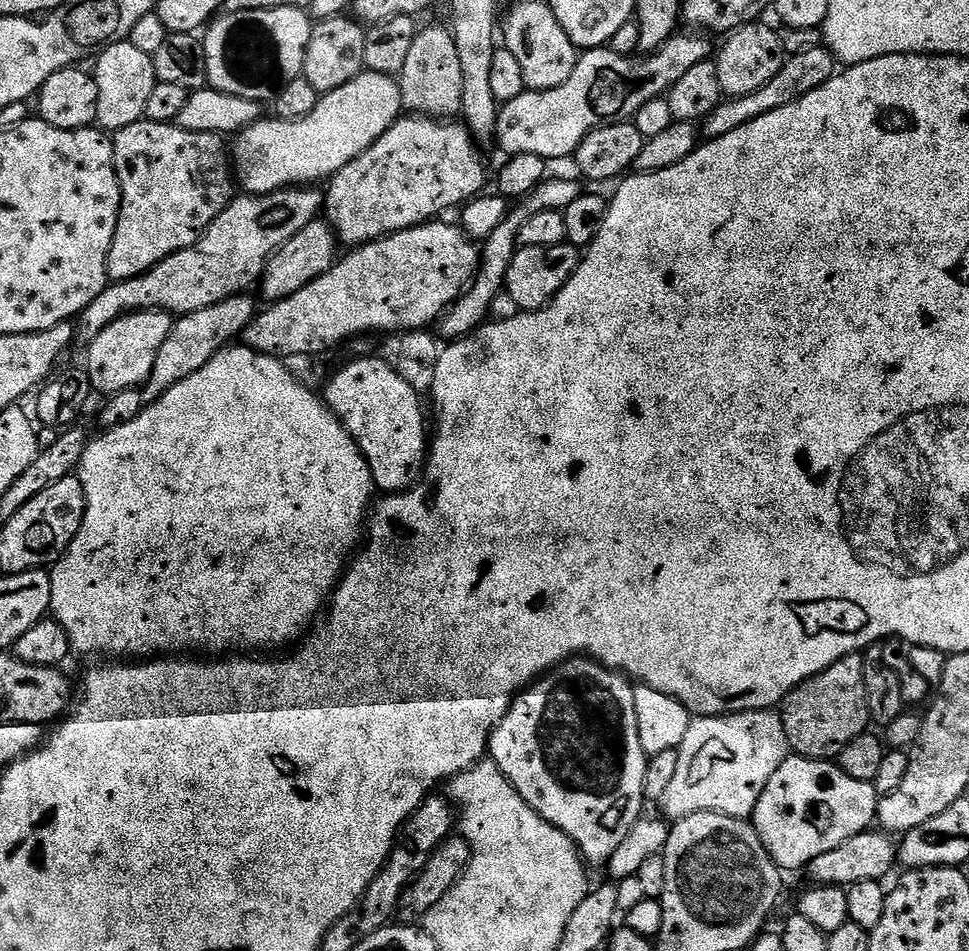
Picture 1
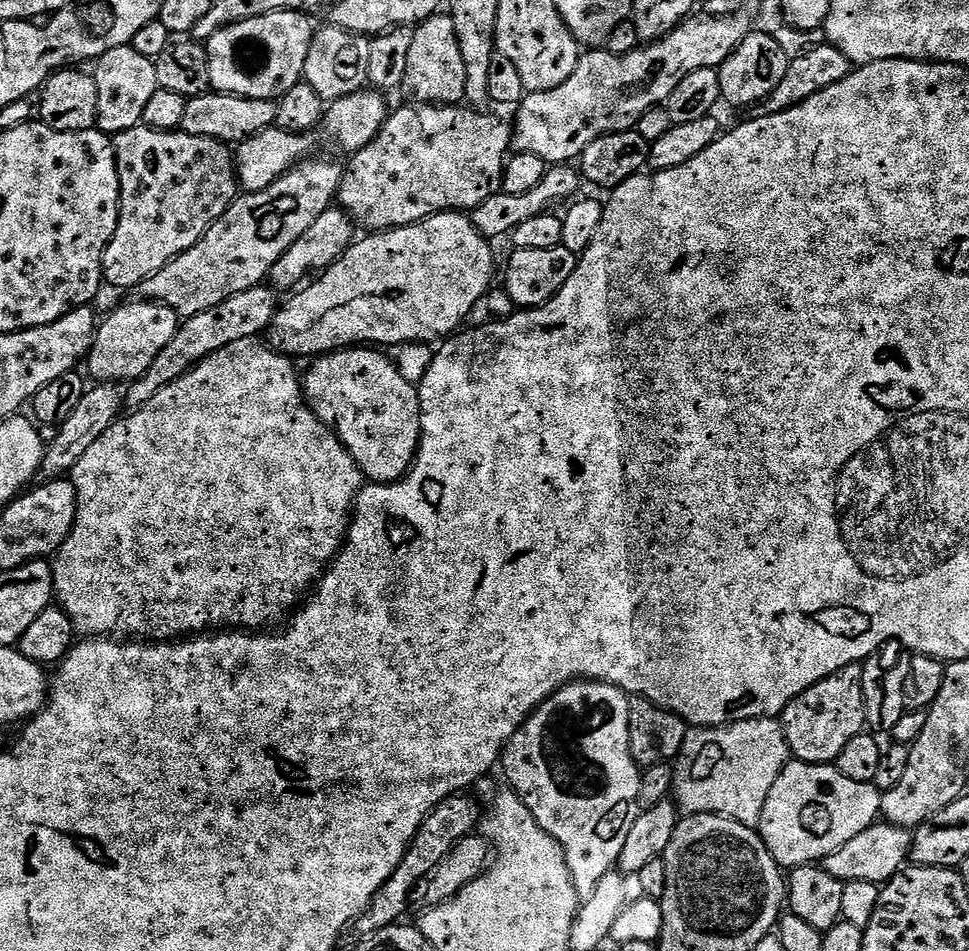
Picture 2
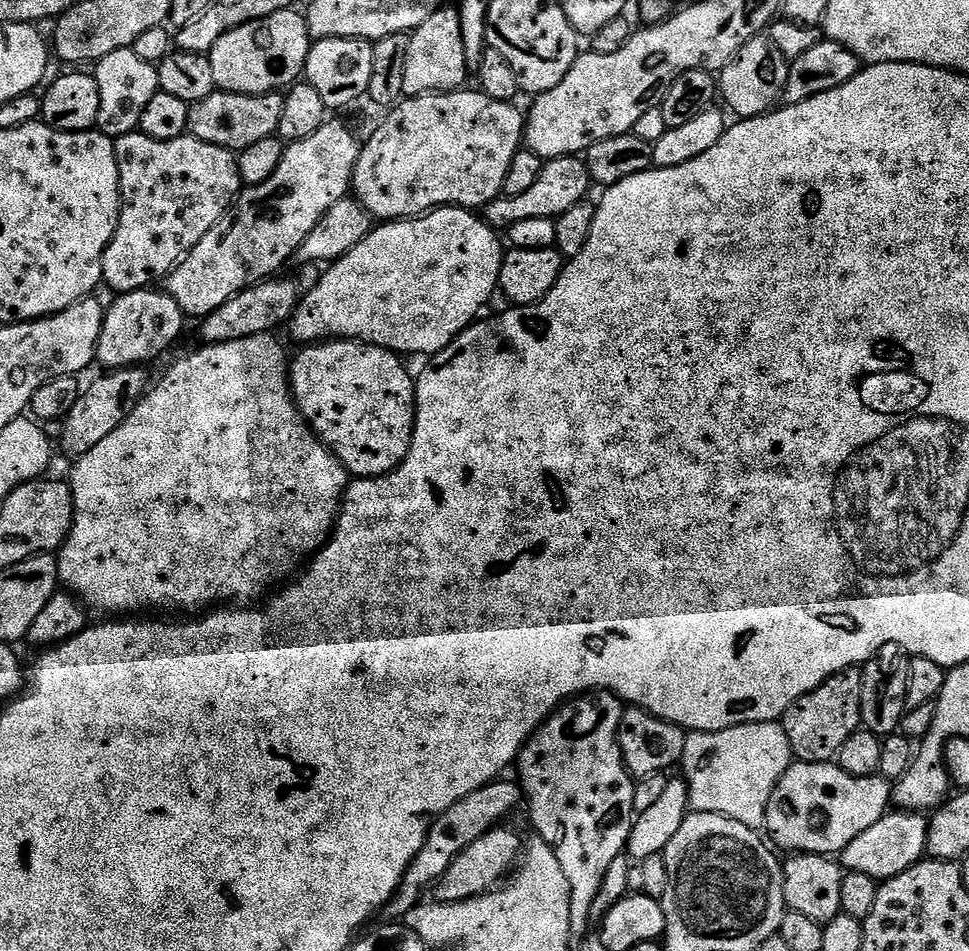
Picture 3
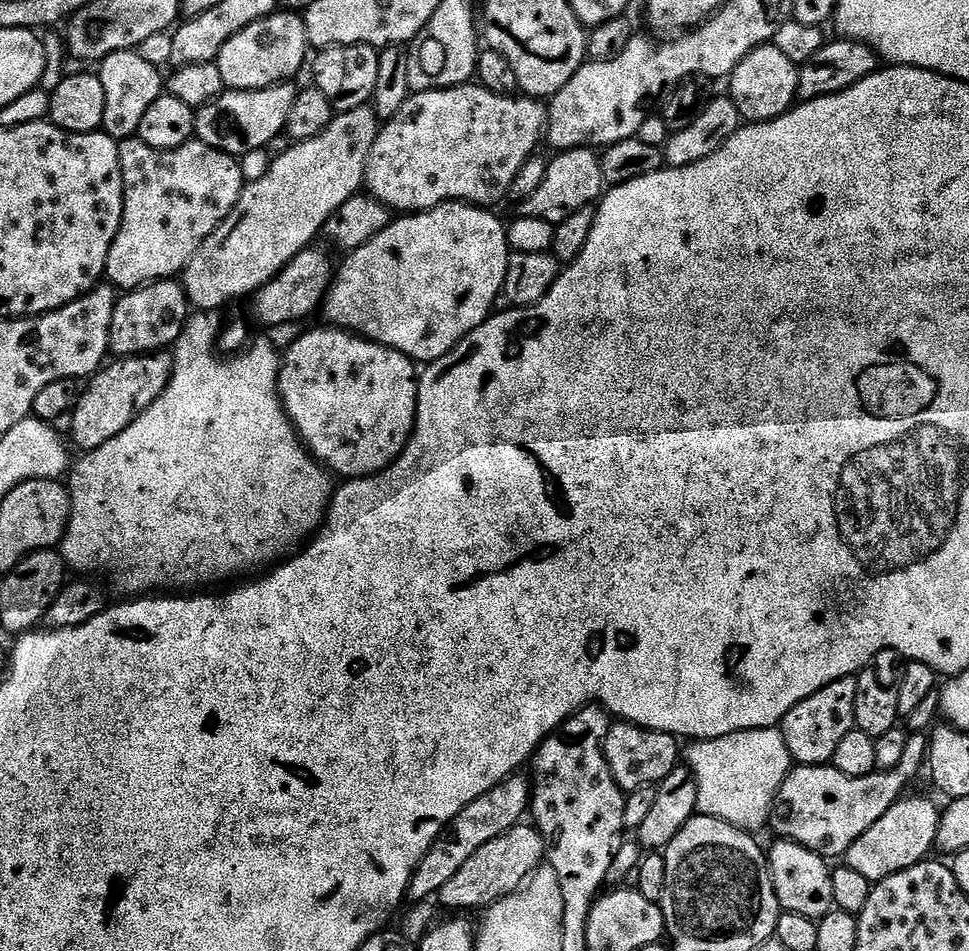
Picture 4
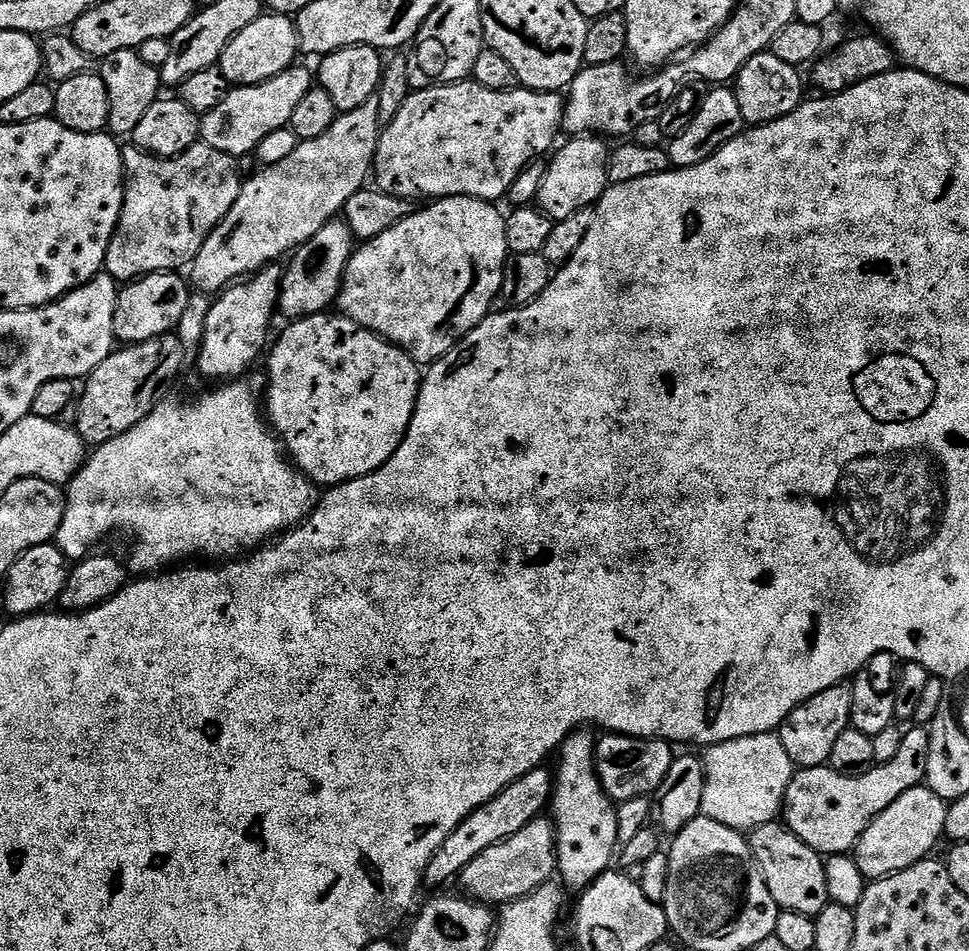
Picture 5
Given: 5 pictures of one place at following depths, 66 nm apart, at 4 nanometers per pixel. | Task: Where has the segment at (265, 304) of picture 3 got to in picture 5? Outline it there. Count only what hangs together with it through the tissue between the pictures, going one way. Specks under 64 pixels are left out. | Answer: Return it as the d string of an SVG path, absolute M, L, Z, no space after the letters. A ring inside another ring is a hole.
M342 218L328 221L322 230L318 230L318 234L314 234L314 238L299 245L291 253L280 283L279 315L288 316L287 319L293 321L327 313L331 309L328 307L339 301L340 287L353 251L354 237L350 226Z

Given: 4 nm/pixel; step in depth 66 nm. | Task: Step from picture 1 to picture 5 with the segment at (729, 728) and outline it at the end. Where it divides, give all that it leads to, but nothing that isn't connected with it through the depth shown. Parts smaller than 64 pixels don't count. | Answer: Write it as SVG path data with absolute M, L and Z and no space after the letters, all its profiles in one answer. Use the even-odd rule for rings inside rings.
M767 732L734 738L730 742L709 744L705 752L708 753L703 753L702 756L704 789L700 807L701 816L710 818L714 822L722 822L722 826L730 826L736 832L748 834L758 826L773 823L781 815L784 795L794 775L794 765L790 754L786 754L786 746L782 746L779 735Z

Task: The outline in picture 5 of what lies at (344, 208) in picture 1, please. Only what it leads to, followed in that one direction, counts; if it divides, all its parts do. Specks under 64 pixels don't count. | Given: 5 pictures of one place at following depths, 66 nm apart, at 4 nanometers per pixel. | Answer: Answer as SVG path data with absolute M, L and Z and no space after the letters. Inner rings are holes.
M471 79L462 80L458 84L437 84L435 88L422 88L413 91L402 102L402 110L394 114L394 122L383 125L380 141L376 147L376 159L374 161L374 184L381 192L397 196L399 200L411 200L413 202L435 202L443 200L446 196L469 196L475 200L487 200L489 202L500 202L507 197L514 178L531 162L543 157L543 152L551 153L557 143L556 131L559 133L562 128L564 117L564 106L566 100L560 92L532 92L529 88L517 86L508 92L498 90L486 90L486 86L478 86Z

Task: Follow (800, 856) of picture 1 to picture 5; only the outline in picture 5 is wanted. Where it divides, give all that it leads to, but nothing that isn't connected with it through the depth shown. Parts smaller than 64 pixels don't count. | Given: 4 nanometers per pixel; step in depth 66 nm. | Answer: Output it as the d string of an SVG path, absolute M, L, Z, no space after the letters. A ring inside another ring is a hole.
M912 726L912 729L904 732L902 746L898 748L898 754L894 754L894 758L890 758L890 762L877 764L876 767L861 776L843 776L841 772L836 772L827 766L799 769L793 775L790 786L784 795L782 820L785 820L783 823L786 825L787 831L802 838L802 842L806 842L806 846L819 852L821 857L827 858L851 853L855 849L856 843L860 841L861 834L870 826L870 822L874 822L874 818L878 818L878 814L882 814L882 810L886 810L886 806L890 806L890 802L902 798L902 794L906 794L906 790L921 787L925 783L927 744L927 731L923 727Z

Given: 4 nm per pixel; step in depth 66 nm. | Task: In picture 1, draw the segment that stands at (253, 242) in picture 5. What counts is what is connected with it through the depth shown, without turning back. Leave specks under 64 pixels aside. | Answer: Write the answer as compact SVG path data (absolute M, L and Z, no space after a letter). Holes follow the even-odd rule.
M297 186L285 188L282 192L271 192L269 196L237 195L228 203L226 210L222 210L222 214L214 218L207 232L201 235L199 244L170 254L170 258L158 262L158 266L154 266L138 278L109 283L108 287L102 290L102 294L98 294L98 298L94 298L94 302L90 302L88 309L79 317L79 339L81 341L84 339L84 342L92 341L98 333L106 330L106 326L110 326L110 322L114 322L119 316L127 316L130 312L166 312L179 318L186 314L194 314L194 310L214 306L231 296L247 293L248 287L263 277L268 259L282 245L290 242L290 238L294 238L311 220L321 215L325 193L315 192L316 190L312 186Z

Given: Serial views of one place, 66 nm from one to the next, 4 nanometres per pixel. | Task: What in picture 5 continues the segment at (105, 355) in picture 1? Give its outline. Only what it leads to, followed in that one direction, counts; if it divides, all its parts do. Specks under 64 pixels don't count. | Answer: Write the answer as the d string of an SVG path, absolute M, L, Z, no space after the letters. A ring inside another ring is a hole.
M155 272L125 283L119 289L114 310L114 334L121 345L141 344L175 333L182 322L182 314L186 314L190 295L189 281L180 276L183 275L176 272Z

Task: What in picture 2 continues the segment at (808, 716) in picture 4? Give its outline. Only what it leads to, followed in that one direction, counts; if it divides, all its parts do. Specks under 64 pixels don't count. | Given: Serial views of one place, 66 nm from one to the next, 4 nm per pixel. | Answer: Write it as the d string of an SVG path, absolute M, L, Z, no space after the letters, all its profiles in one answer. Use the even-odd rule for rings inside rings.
M860 664L846 666L833 676L810 686L786 706L782 714L788 751L807 764L832 764L846 750L850 738L861 735L868 723L864 701L864 669Z

